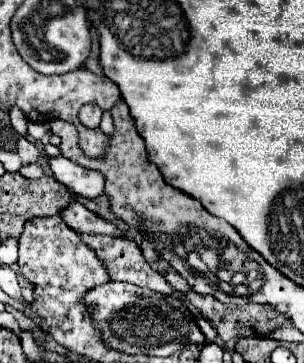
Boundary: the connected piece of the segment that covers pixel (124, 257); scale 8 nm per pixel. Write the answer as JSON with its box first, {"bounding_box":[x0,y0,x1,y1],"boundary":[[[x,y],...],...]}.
{"bounding_box":[82,234,184,300],"boundary":[[[82,234],[82,240],[102,256],[102,262],[106,268],[110,268],[110,278],[112,280],[122,280],[122,282],[132,282],[142,288],[150,288],[160,294],[168,294],[172,298],[184,300],[184,294],[172,288],[164,276],[154,270],[140,246],[128,238],[112,238],[112,236],[98,236],[98,234]]]}

